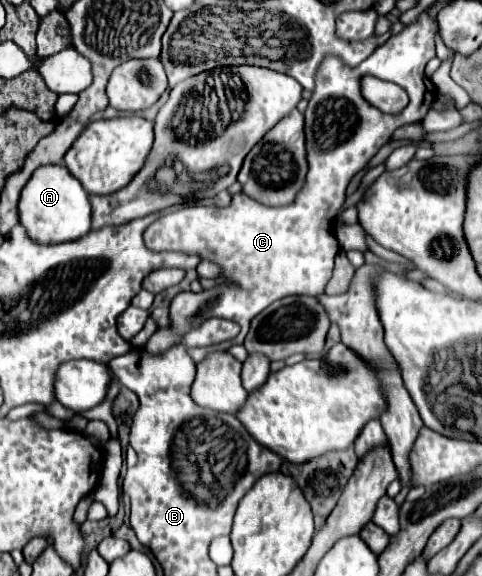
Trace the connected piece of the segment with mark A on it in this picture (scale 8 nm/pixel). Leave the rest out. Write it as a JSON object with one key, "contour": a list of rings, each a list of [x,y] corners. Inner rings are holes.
{"contour":[[[42,165],[38,167],[20,193],[20,225],[26,227],[28,237],[40,245],[56,245],[74,241],[90,231],[90,199],[78,179],[66,169],[66,165]]]}

